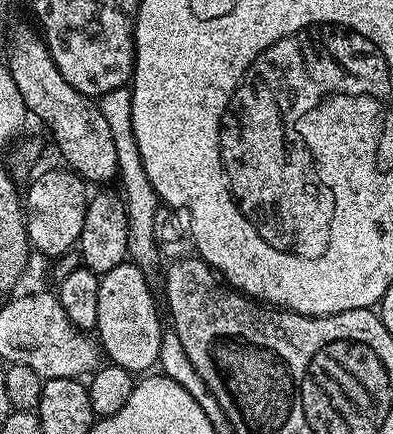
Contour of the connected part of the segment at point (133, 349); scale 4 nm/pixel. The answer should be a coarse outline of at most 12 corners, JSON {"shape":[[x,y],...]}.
{"shape":[[99,278],[95,334],[114,366],[149,372],[163,333],[150,279]]}

